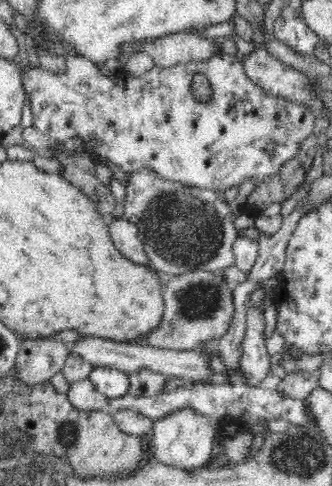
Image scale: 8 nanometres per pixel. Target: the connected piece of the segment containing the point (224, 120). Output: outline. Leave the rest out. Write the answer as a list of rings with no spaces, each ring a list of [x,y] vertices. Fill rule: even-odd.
[[[71,52],[67,58],[67,69],[63,74],[54,74],[51,71],[47,71],[44,67],[40,67],[33,59],[33,66],[31,68],[21,68],[20,74],[22,74],[22,87],[24,92],[29,96],[29,102],[31,105],[31,112],[33,116],[32,125],[38,128],[45,136],[51,138],[59,144],[62,144],[67,138],[75,138],[79,136],[82,138],[85,144],[85,152],[88,154],[94,153],[97,156],[105,157],[113,164],[116,164],[121,168],[123,172],[131,174],[139,169],[151,169],[164,180],[180,182],[189,187],[197,187],[204,191],[226,191],[233,186],[238,187],[241,183],[244,183],[247,179],[253,179],[253,181],[259,183],[263,179],[270,177],[278,172],[279,168],[290,161],[297,153],[299,153],[299,145],[308,136],[313,133],[313,122],[315,122],[315,113],[311,109],[305,109],[305,107],[299,105],[295,101],[289,101],[283,97],[275,95],[269,95],[254,82],[251,82],[244,73],[242,62],[236,58],[235,55],[219,53],[213,58],[203,62],[189,62],[189,64],[177,64],[173,67],[159,67],[155,65],[151,70],[148,70],[141,76],[127,76],[127,78],[119,78],[117,82],[113,76],[105,76],[101,73],[101,67],[94,64],[91,60],[78,56]],[[191,73],[203,73],[211,85],[211,100],[203,102],[193,96],[191,87]]]

